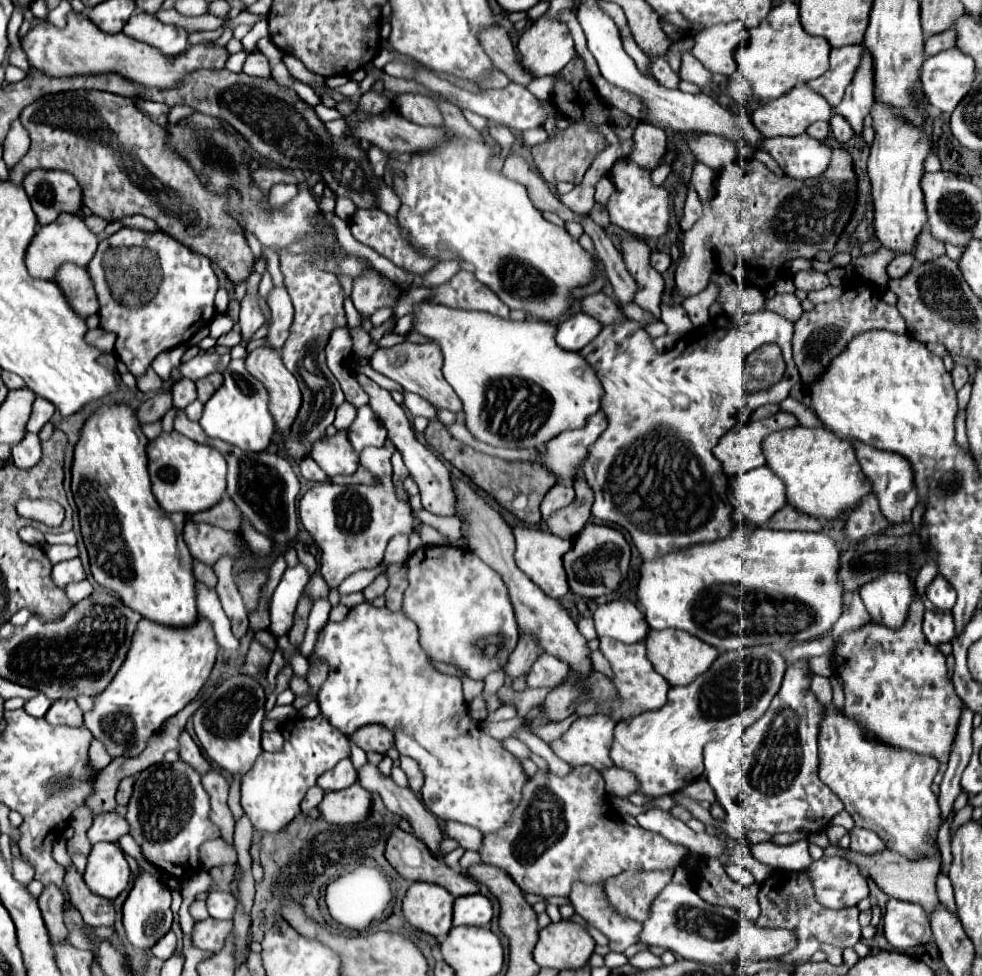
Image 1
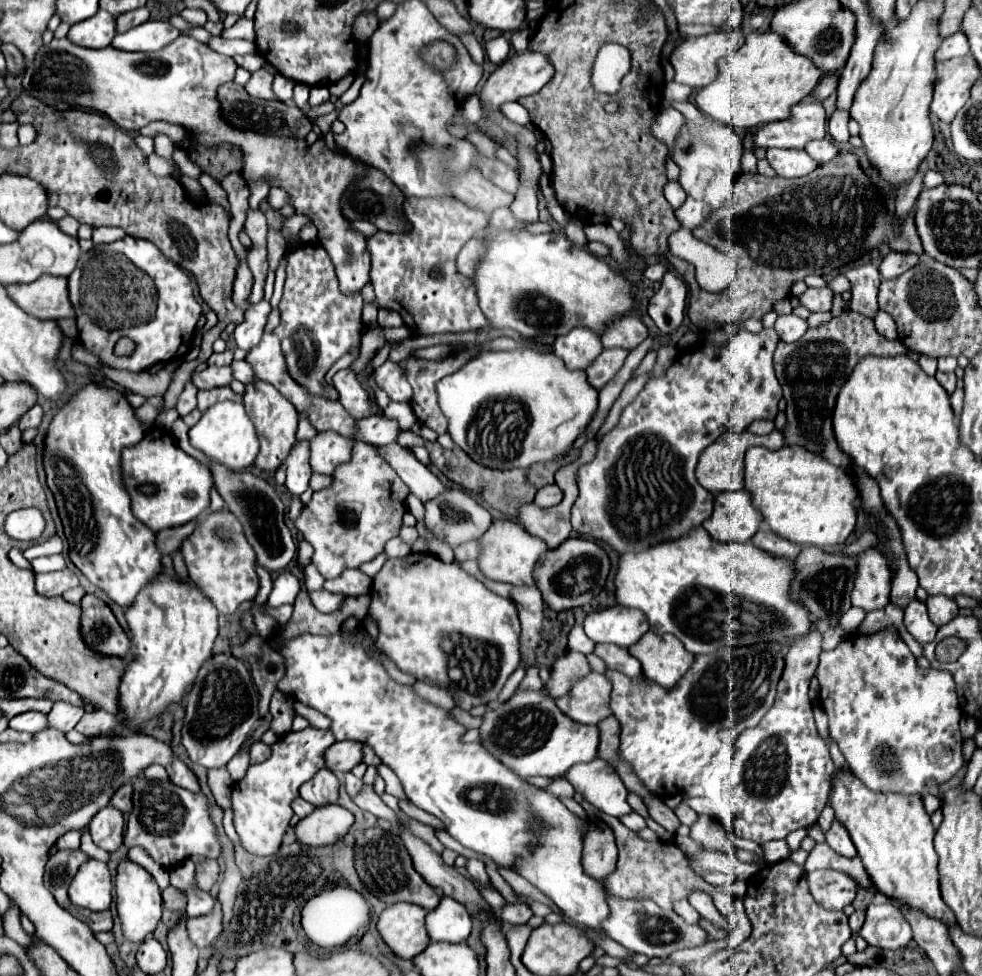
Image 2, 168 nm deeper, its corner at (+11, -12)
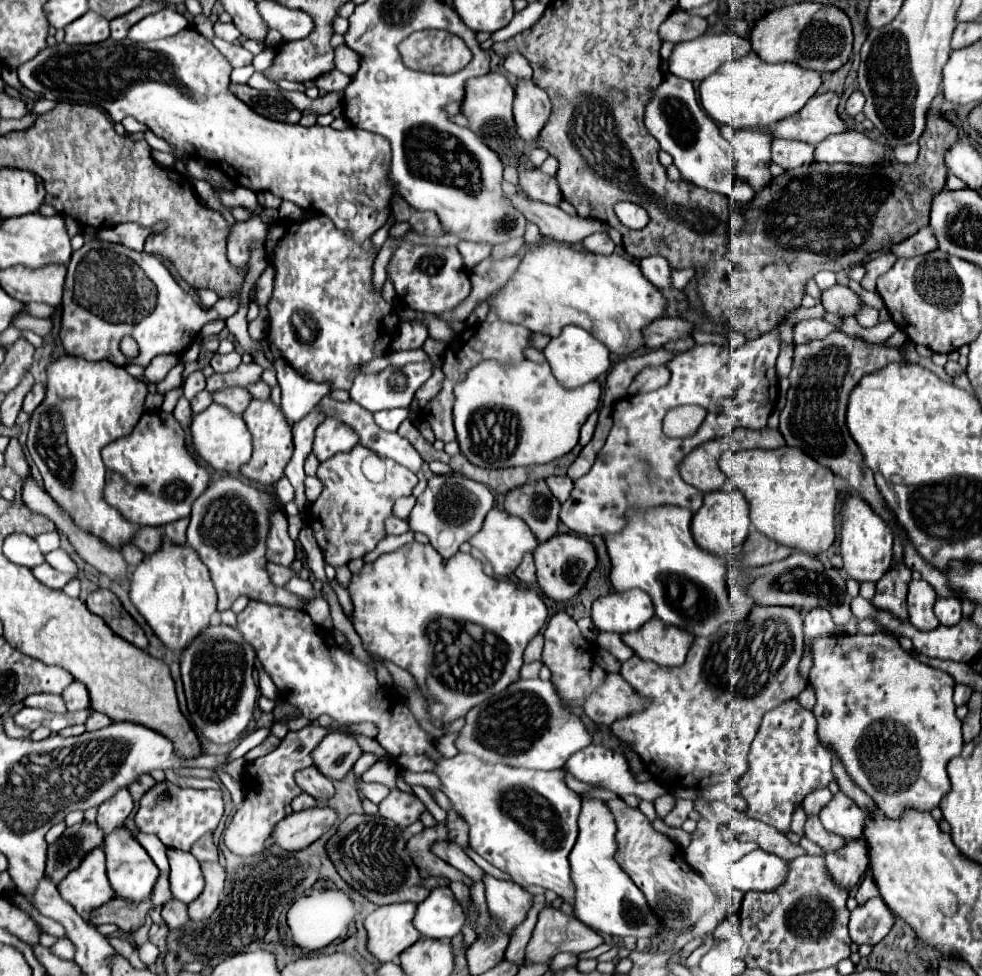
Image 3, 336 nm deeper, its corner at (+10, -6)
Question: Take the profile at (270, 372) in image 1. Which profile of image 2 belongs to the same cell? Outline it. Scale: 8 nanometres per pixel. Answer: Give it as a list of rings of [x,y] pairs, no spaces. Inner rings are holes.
[[[256,382],[256,384],[248,384],[248,390],[244,394],[244,408],[248,412],[248,418],[254,424],[258,442],[260,442],[260,452],[254,460],[254,468],[258,468],[260,472],[266,474],[274,474],[282,462],[286,460],[286,456],[290,454],[294,442],[296,442],[296,424],[298,424],[298,412],[296,408],[278,394],[278,390],[268,384],[268,382]]]

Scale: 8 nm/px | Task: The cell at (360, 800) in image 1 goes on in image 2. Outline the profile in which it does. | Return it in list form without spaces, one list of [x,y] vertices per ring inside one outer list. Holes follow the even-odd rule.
[[[328,804],[316,808],[310,816],[302,818],[294,826],[294,836],[300,844],[306,846],[330,846],[338,842],[352,826],[354,816],[338,806],[338,804]]]

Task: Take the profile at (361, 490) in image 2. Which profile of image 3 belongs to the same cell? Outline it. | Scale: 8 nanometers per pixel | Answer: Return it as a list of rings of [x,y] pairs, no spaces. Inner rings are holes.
[[[361,444],[353,446],[351,452],[345,452],[345,454],[337,454],[325,462],[319,464],[319,470],[317,470],[317,476],[319,480],[323,482],[323,492],[321,496],[309,506],[309,526],[317,538],[317,544],[323,552],[323,558],[327,564],[331,564],[333,568],[339,568],[339,566],[345,566],[349,564],[351,560],[355,558],[363,558],[367,552],[375,550],[375,546],[385,538],[385,520],[393,516],[393,504],[397,498],[403,498],[403,496],[411,496],[411,490],[415,488],[415,484],[419,482],[417,476],[413,472],[409,472],[407,468],[403,468],[401,464],[393,462],[393,460],[387,460],[387,466],[385,466],[385,478],[383,482],[371,482],[363,470],[361,470],[361,464],[367,456],[371,456],[373,452]]]

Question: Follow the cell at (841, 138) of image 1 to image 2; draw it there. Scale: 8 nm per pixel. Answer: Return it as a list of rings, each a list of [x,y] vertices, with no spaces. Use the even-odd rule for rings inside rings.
[[[836,110],[832,114],[832,118],[828,120],[828,132],[832,134],[832,138],[836,142],[848,142],[848,138],[850,138],[848,120],[850,120],[850,114],[846,110]]]

